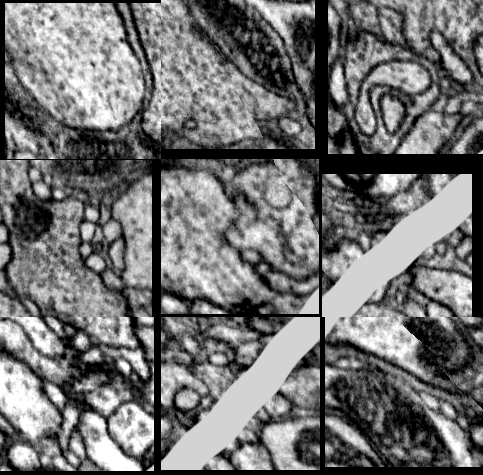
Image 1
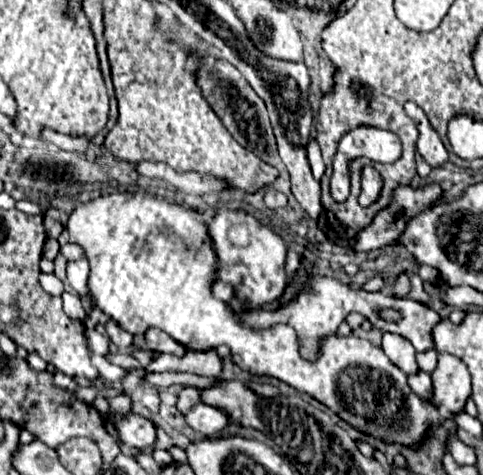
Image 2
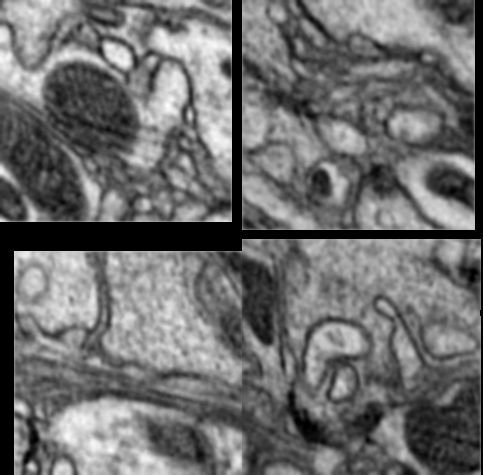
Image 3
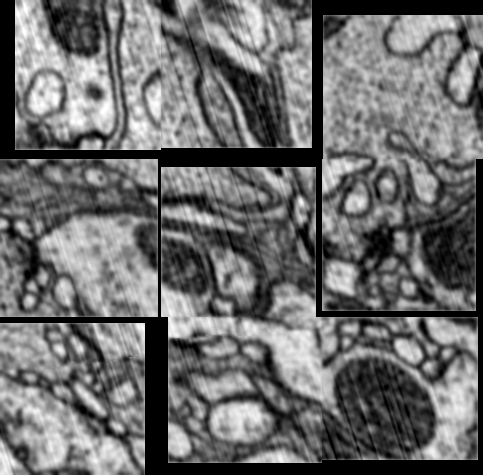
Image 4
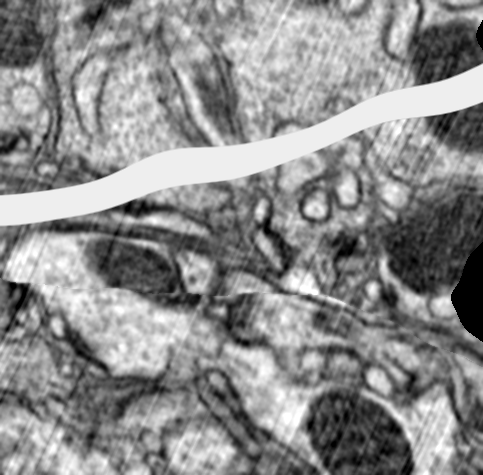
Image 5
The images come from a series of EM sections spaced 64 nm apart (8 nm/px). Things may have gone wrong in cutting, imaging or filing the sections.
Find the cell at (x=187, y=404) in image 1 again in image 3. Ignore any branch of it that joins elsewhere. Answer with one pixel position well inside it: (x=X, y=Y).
(x=347, y=139)

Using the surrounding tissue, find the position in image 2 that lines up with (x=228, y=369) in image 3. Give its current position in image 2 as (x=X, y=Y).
(x=240, y=165)

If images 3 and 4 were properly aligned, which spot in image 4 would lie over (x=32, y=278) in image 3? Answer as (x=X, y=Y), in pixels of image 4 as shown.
(x=45, y=88)

